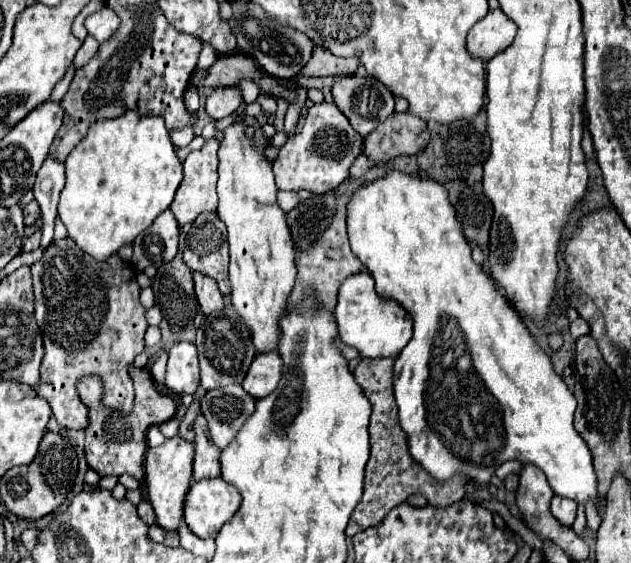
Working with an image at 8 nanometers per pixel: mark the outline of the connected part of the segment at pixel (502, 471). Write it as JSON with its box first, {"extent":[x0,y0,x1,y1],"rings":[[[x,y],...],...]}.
{"extent":[496,461,522,481],"rings":[[[506,461],[496,469],[496,475],[504,481],[508,475],[518,475],[522,471],[522,463],[520,461]]]}

